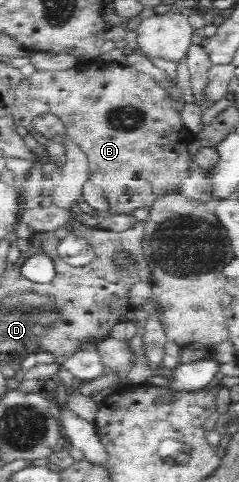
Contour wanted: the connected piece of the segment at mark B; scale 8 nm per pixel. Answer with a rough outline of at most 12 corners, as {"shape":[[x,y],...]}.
{"shape":[[100,58],[35,70],[17,126],[52,113],[109,211],[148,208],[187,174],[193,134],[151,74]]}

